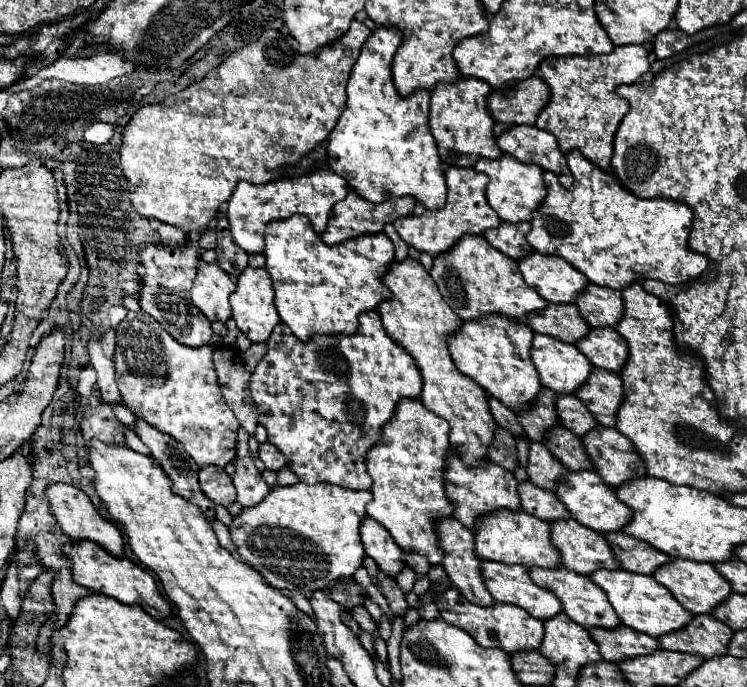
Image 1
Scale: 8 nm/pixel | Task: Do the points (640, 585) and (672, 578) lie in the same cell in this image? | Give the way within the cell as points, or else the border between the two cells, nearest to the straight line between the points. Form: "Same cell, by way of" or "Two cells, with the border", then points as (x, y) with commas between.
Two cells, with the border (652, 575), (693, 615)

